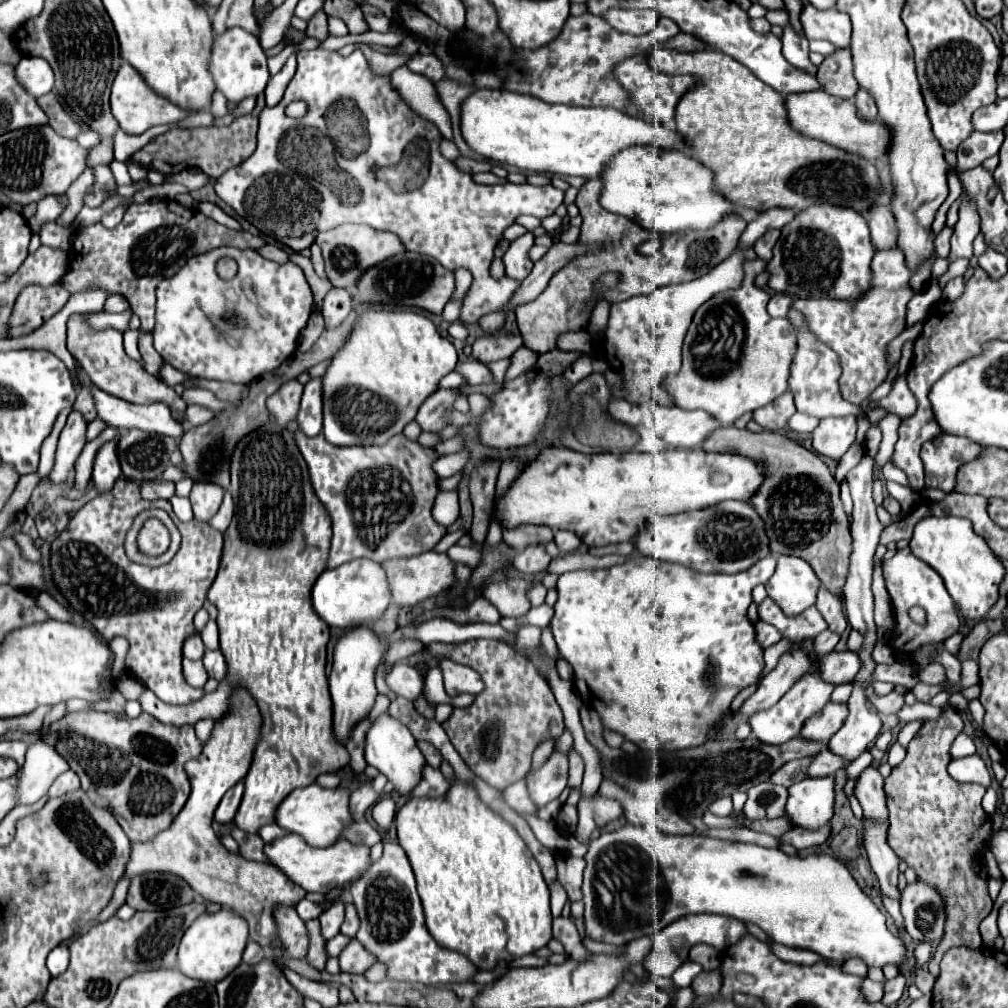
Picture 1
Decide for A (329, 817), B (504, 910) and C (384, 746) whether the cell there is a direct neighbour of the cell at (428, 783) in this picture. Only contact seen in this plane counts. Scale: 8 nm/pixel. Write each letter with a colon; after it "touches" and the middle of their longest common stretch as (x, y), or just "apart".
A: apart
B: touches (434, 797)
C: touches (419, 780)

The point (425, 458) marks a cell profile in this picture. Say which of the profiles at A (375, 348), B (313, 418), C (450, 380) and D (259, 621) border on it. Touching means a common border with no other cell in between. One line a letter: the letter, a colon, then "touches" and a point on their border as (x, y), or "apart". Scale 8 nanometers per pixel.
A: touches (377, 444)
B: touches (310, 436)
C: apart
D: touches (316, 497)

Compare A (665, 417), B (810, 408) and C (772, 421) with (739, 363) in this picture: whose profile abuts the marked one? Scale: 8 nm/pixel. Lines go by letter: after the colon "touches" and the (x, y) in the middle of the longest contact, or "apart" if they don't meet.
A: touches (702, 410)
B: touches (795, 350)
C: touches (771, 402)

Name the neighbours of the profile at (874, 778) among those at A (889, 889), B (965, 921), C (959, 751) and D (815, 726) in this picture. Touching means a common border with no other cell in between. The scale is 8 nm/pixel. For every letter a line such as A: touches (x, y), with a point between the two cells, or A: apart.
A: touches (876, 820)
B: touches (886, 802)
C: apart
D: apart

